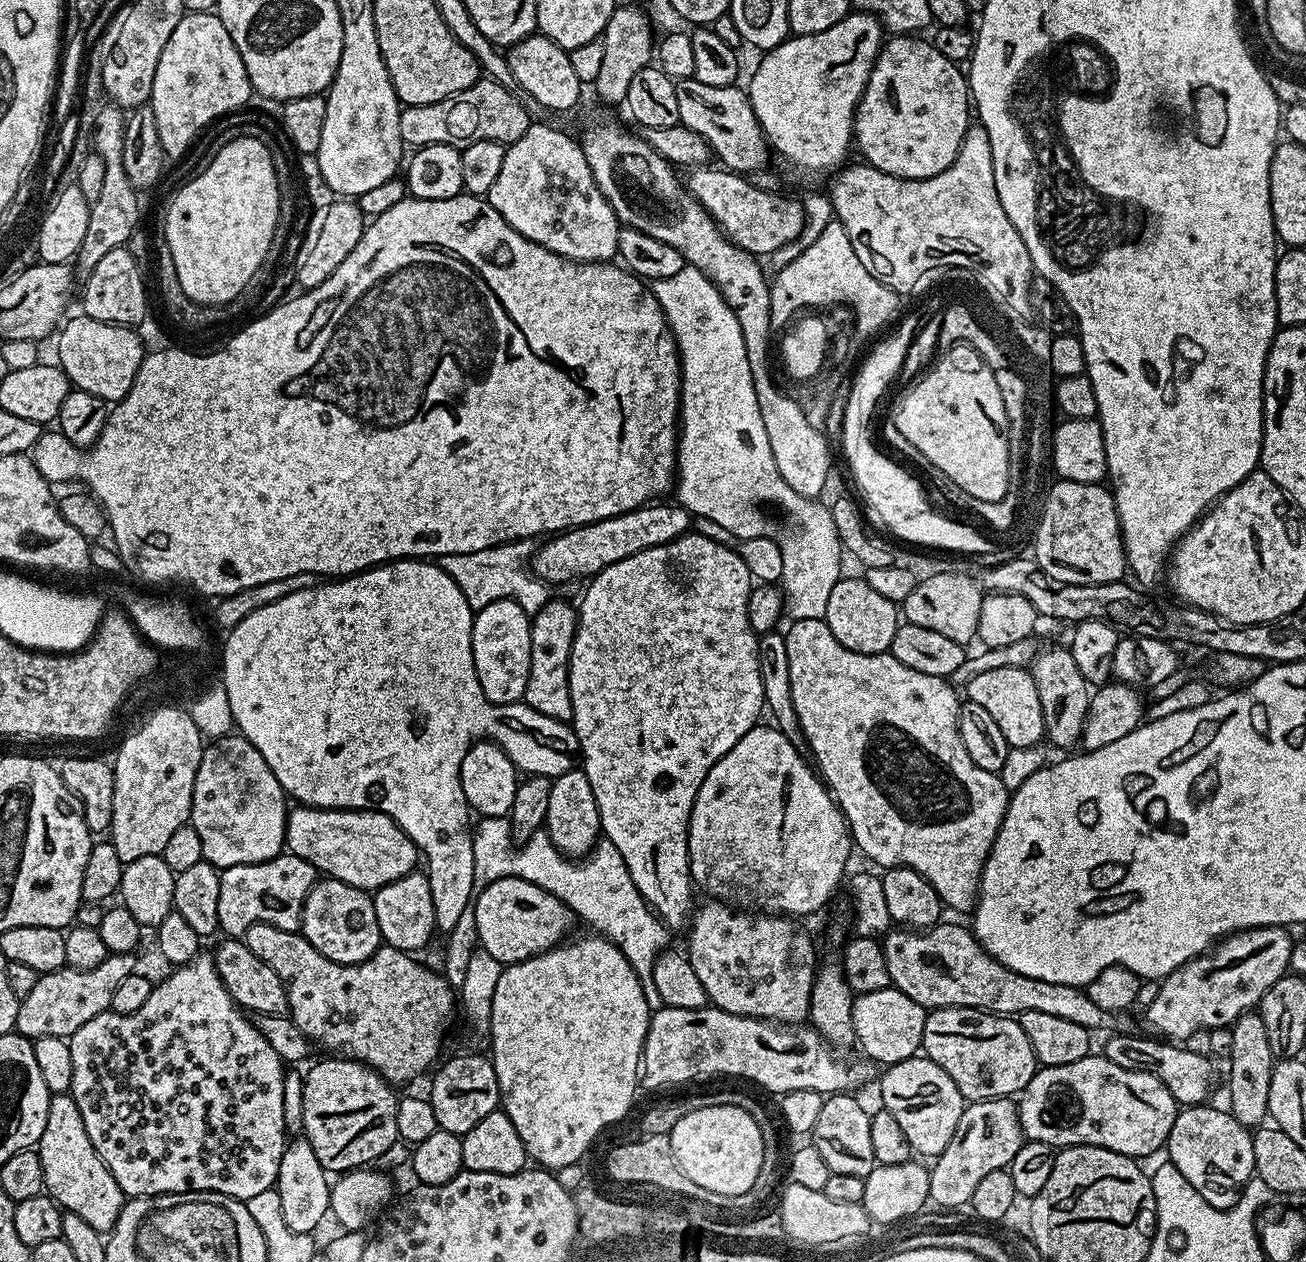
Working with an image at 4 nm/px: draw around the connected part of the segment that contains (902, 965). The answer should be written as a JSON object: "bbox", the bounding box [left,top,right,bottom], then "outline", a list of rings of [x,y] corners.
{"bbox":[882,922,1128,1030],"outline":[[[941,922],[923,930],[896,931],[900,932],[892,932],[882,940],[891,987],[918,1002],[925,1010],[960,1005],[1013,1018],[1022,1012],[1039,1010],[1041,1014],[1054,1014],[1057,1018],[1078,1022],[1078,1026],[1089,1030],[1108,1028],[1111,1024],[1116,1030],[1127,1029],[1124,1028],[1128,1024],[1127,1015],[1113,1015],[1102,1010],[1102,1006],[1090,1002],[1083,987],[1042,982],[1010,970],[976,941],[971,927]]]}

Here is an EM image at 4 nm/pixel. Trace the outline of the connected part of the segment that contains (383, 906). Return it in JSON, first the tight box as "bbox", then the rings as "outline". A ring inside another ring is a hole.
{"bbox":[372,871,437,954],"outline":[[[423,871],[411,872],[402,878],[398,878],[398,882],[390,882],[386,886],[375,889],[372,901],[374,902],[374,914],[378,914],[378,930],[380,931],[381,941],[389,948],[397,948],[409,954],[416,954],[419,948],[427,946],[432,932],[437,931],[434,884]]]}

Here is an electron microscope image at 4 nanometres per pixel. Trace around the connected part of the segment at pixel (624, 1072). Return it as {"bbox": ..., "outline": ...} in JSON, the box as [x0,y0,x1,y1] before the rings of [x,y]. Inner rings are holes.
{"bbox":[490,934,650,1170],"outline":[[[599,934],[587,935],[581,940],[569,939],[567,942],[561,942],[548,952],[531,956],[529,960],[507,965],[498,978],[497,988],[494,989],[490,1059],[494,1074],[498,1074],[500,1108],[508,1115],[510,1122],[514,1122],[514,1130],[518,1130],[518,1138],[522,1138],[522,1146],[526,1146],[529,1161],[535,1162],[544,1170],[560,1170],[556,1168],[568,1168],[571,1164],[578,1163],[587,1154],[588,1147],[595,1142],[596,1135],[603,1128],[618,1123],[631,1110],[632,1099],[636,1096],[636,1084],[638,1088],[638,1077],[642,1072],[640,1056],[644,1052],[644,1039],[648,1033],[650,1019],[650,1009],[646,994],[642,990],[642,982],[638,974],[634,974],[630,962],[626,962],[622,950],[618,950],[618,946],[614,946]]]}

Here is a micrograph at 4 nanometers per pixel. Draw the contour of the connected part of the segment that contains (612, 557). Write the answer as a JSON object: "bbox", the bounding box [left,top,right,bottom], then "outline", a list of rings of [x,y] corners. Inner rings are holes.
{"bbox":[530,502,694,586],"outline":[[[652,502],[626,514],[618,514],[614,518],[606,518],[593,524],[583,524],[581,528],[570,528],[566,532],[545,539],[541,543],[545,544],[541,548],[539,545],[532,553],[530,561],[532,575],[549,586],[568,584],[571,580],[584,582],[606,570],[606,566],[614,566],[614,562],[630,558],[630,554],[642,554],[642,550],[669,544],[680,536],[689,535],[691,528],[688,527],[694,523],[692,513],[681,508],[676,502],[660,503]]]}

